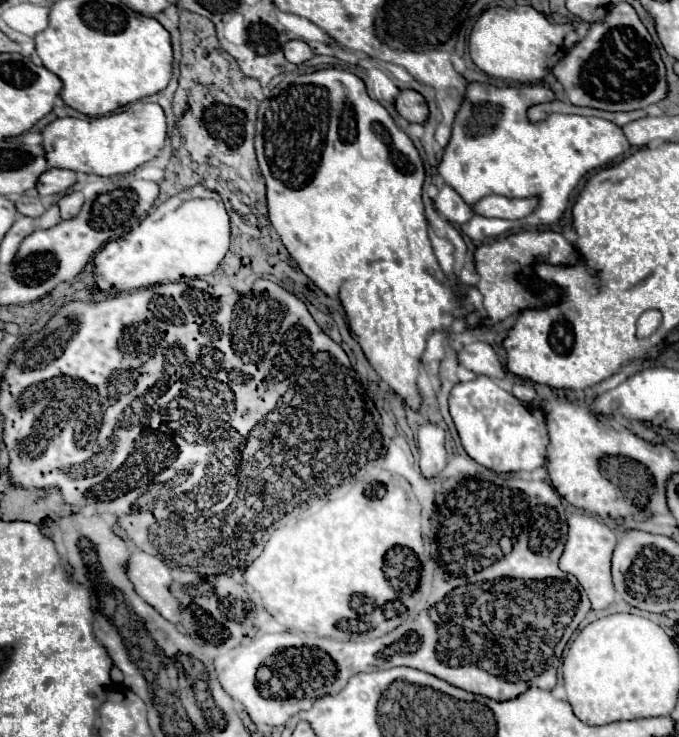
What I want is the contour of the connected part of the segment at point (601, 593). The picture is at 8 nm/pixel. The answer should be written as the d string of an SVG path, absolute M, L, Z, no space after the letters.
M586 513L568 515L568 541L560 557L560 569L578 579L578 583L584 587L584 591L592 601L592 609L596 611L612 605L616 597L616 591L612 587L612 577L610 577L610 557L614 545L616 545L616 533L608 525L600 523L598 519Z

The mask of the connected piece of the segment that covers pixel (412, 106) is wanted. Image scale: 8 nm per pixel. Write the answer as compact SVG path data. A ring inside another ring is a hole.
M412 89L400 91L396 99L396 111L408 121L408 123L424 123L428 119L428 105L426 99Z

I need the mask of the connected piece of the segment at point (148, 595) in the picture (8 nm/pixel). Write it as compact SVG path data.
M134 551L126 561L126 575L132 581L136 593L162 617L172 623L180 621L182 607L170 593L172 575L162 559L142 551Z

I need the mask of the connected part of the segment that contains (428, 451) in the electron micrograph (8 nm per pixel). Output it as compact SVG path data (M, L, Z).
M422 425L418 431L420 469L426 477L438 475L446 467L446 433L438 425Z

